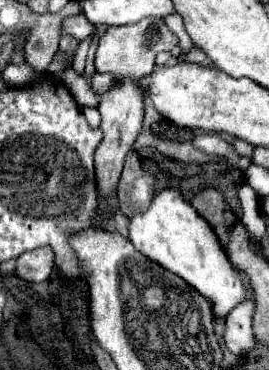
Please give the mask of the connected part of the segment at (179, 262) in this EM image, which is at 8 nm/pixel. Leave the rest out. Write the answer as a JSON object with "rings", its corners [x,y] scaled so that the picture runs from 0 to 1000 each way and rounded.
{"rings":[[[602,511],[572,527],[558,559],[535,576],[498,576],[476,597],[483,657],[550,700],[654,738],[706,765],[743,797],[796,819],[796,857],[840,862],[840,851],[900,814],[907,776],[870,743],[848,689],[818,662],[803,630],[758,586],[684,538],[654,511]]]}

